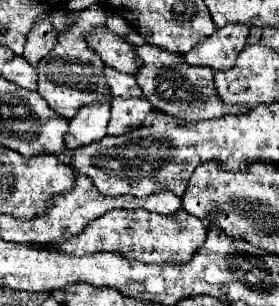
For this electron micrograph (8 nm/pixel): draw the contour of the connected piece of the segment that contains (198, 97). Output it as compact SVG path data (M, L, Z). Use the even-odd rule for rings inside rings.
M151 44L135 48L137 56L143 58L143 70L137 74L137 82L143 88L143 94L151 102L155 110L161 110L165 114L171 114L183 122L199 122L199 120L213 120L227 114L239 116L249 112L251 108L235 108L235 106L223 106L219 94L215 94L213 84L213 72L211 68L203 66L187 66L183 62L181 54L171 54L167 50L159 50ZM171 96L171 98L169 98Z

